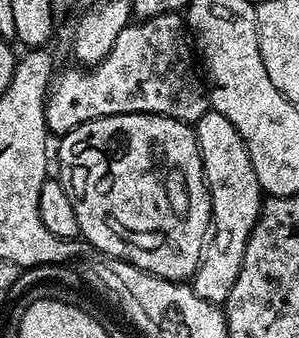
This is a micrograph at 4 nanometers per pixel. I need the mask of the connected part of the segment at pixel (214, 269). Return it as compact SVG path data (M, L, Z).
M207 111L196 122L196 132L202 170L206 184L210 186L212 232L205 242L202 261L192 278L192 288L196 295L200 295L200 299L218 303L223 300L232 283L236 283L236 275L240 275L246 238L254 228L264 194L256 179L256 171L252 171L252 159L248 159L246 145L240 139L236 127L232 127L224 115Z

